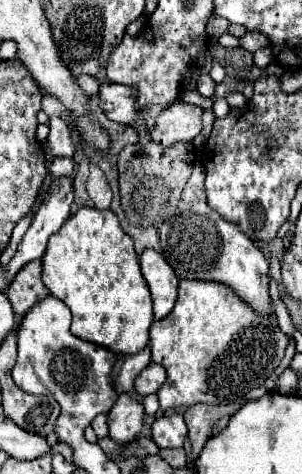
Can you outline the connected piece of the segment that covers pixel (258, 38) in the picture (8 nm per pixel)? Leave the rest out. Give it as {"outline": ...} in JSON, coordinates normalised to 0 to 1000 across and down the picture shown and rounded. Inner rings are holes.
{"outline":[[[815,70],[808,78],[795,78],[795,99],[841,112],[841,108],[854,108],[868,99],[887,99],[887,86],[881,86],[881,78],[868,70]]]}

